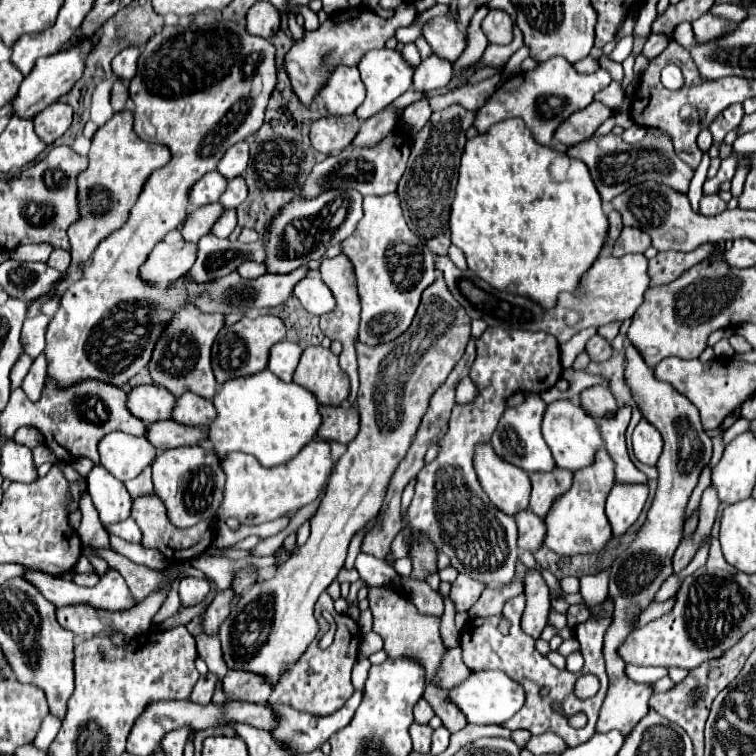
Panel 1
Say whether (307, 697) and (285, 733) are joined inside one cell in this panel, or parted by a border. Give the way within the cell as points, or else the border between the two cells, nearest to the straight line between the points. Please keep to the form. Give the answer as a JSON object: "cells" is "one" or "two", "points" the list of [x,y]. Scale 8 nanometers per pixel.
{"cells":"two","points":[[269,700],[271,703],[290,705],[290,708],[296,709],[298,712],[325,716],[332,715],[335,711],[341,709],[353,696],[354,690]]}

